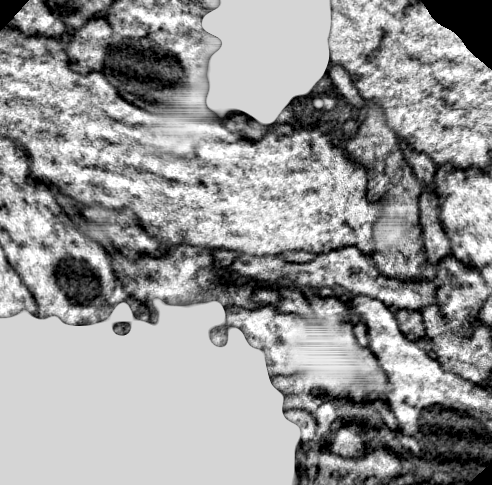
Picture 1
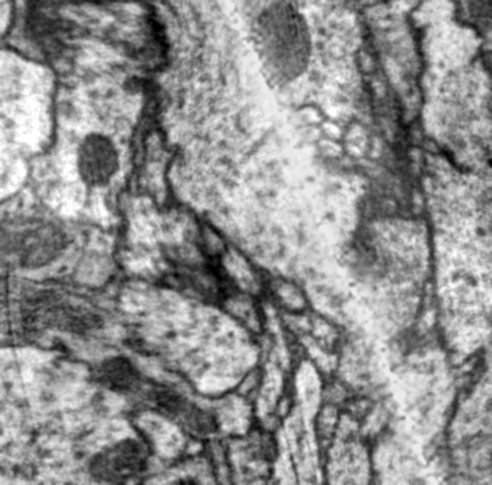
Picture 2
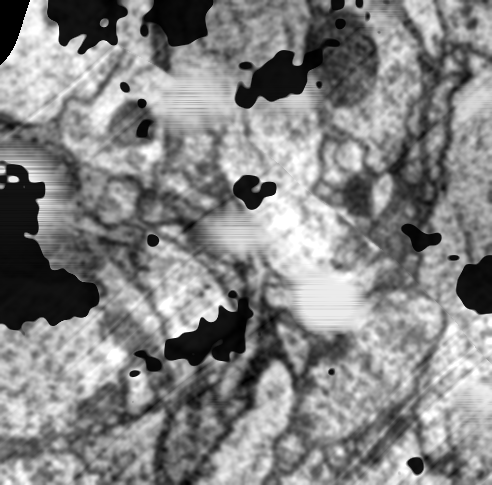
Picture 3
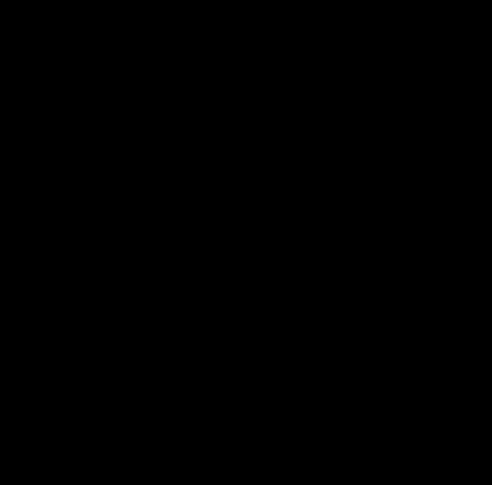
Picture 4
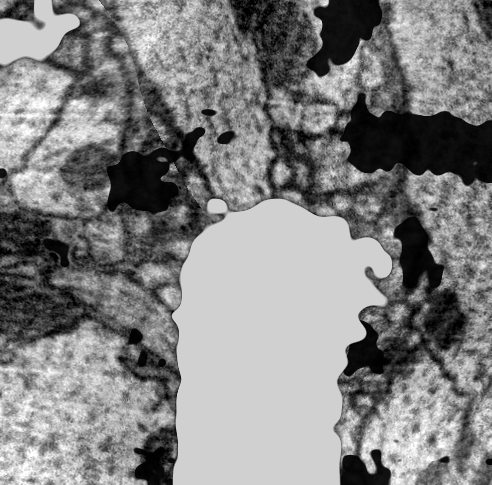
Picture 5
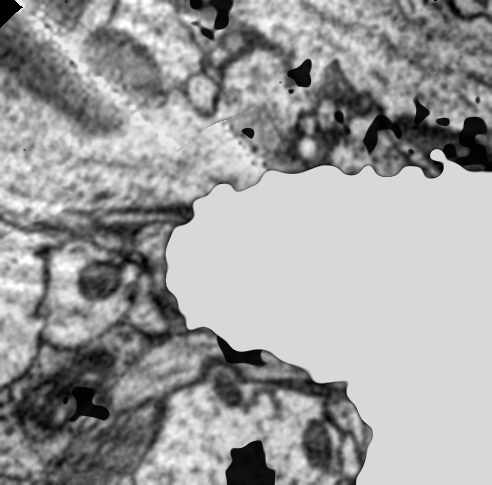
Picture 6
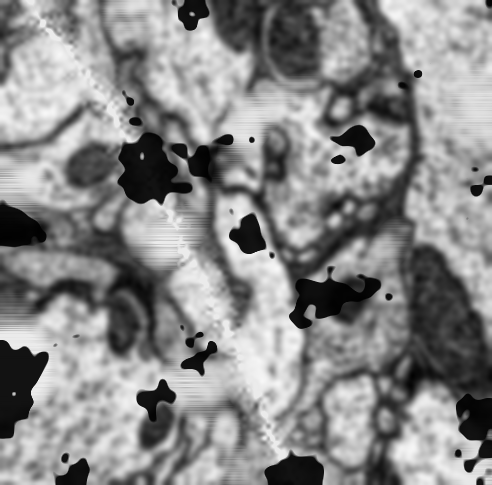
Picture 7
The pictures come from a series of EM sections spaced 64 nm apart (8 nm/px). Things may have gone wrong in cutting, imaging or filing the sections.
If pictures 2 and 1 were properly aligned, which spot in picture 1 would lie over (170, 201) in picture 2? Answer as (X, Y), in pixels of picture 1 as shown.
(168, 249)

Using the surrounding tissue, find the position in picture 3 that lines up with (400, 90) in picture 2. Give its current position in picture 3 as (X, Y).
(429, 156)

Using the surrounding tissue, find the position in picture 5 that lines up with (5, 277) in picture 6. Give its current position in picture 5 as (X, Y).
(21, 107)

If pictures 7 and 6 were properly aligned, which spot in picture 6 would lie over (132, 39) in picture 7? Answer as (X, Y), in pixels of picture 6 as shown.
(24, 208)

